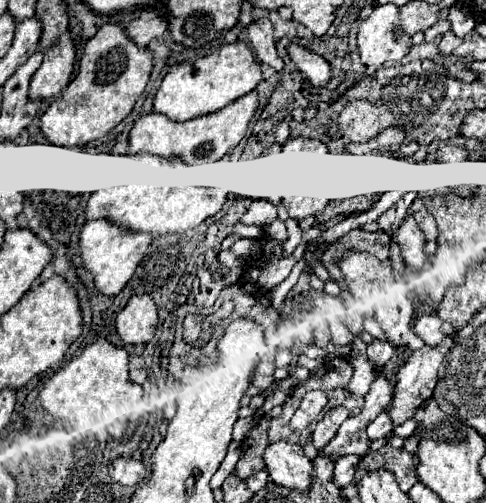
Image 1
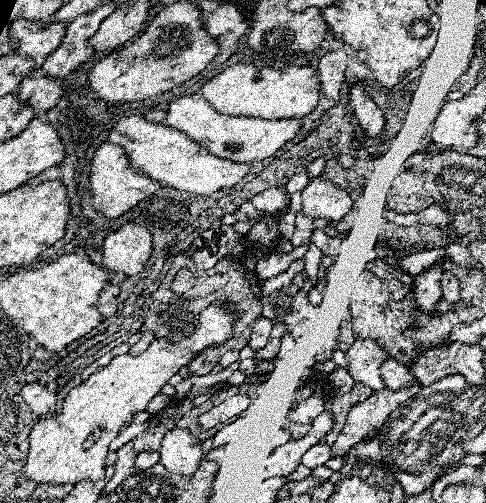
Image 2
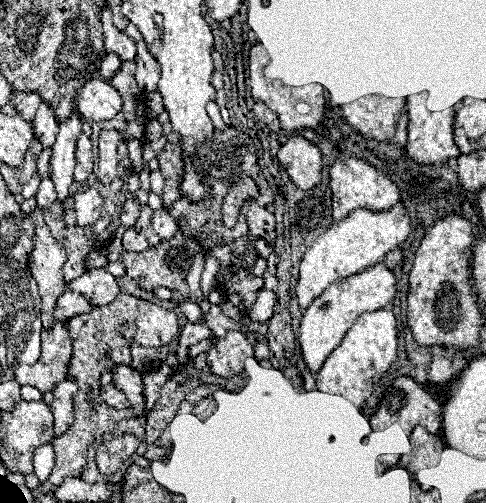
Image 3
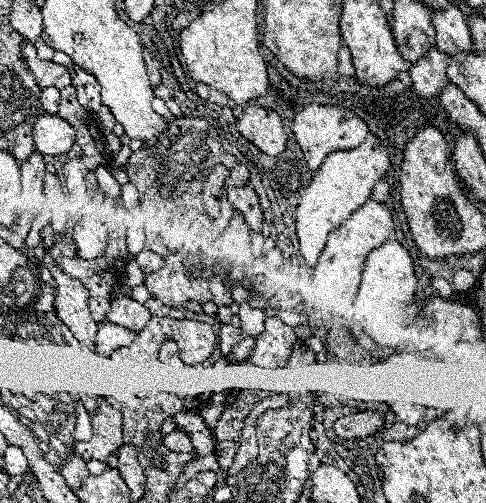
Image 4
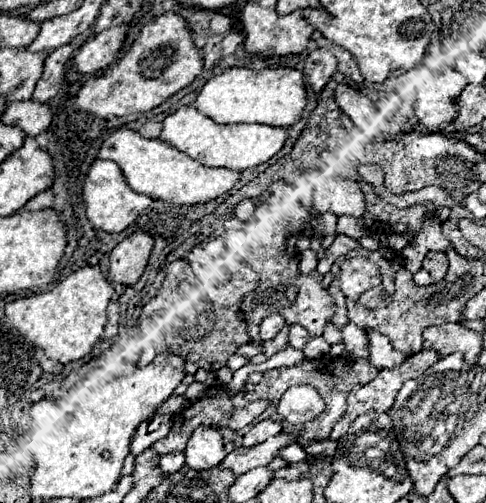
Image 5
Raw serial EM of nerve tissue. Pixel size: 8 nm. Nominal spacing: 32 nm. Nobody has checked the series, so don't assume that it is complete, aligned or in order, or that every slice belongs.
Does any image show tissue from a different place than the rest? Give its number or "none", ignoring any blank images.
none

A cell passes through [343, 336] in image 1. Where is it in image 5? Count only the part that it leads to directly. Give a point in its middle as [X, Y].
[298, 336]

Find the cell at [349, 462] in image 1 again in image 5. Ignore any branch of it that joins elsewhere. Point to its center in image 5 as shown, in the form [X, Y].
[249, 486]

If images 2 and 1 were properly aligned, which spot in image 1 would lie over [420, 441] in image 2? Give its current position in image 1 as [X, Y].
[479, 382]

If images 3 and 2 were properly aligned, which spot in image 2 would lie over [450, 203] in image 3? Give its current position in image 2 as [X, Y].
[79, 99]

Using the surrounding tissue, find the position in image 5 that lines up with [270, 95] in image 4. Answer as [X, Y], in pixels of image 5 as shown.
[96, 262]

